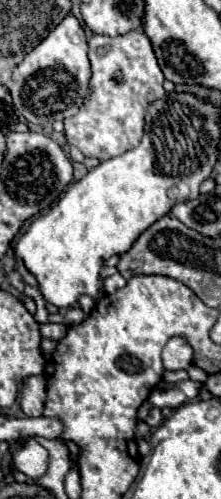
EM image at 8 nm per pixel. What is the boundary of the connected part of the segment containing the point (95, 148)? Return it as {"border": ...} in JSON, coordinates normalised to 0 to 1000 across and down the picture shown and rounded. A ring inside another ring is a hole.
{"border":[[[611,60],[538,76],[421,68],[421,76],[403,80],[403,120],[403,192],[385,196],[376,216],[357,216],[357,224],[330,236],[294,240],[294,277],[312,289],[348,293],[385,313],[493,321],[611,297],[638,285],[665,208],[747,192],[738,144],[710,128],[683,80],[647,60]],[[520,140],[557,144],[557,168],[511,164]]]}

